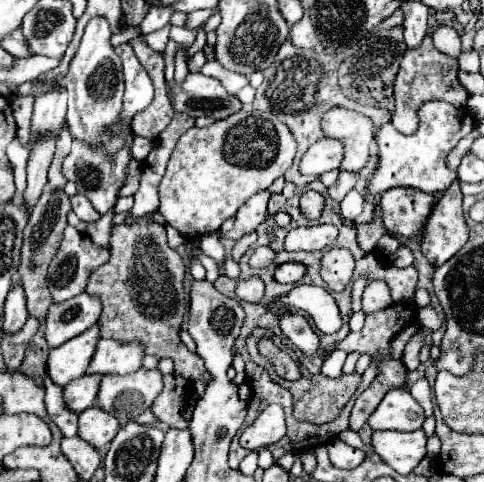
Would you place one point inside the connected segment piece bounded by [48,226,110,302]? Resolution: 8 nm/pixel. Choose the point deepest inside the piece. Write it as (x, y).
(77, 257)

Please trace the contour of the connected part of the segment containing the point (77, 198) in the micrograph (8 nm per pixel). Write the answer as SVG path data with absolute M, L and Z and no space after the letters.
M82 194L70 196L70 204L72 204L74 214L76 214L80 220L84 220L84 222L96 222L96 220L100 218L100 214L92 208L90 200L88 200L86 196L82 196Z

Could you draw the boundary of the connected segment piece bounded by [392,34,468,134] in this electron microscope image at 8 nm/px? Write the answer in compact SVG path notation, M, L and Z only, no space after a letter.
M428 34L424 38L422 46L418 46L418 50L404 52L404 58L402 58L396 82L394 82L394 100L396 100L396 110L392 116L392 126L402 134L416 132L416 128L418 128L416 110L426 100L446 100L458 108L466 106L468 92L458 80L458 60L438 52L432 44L430 34Z

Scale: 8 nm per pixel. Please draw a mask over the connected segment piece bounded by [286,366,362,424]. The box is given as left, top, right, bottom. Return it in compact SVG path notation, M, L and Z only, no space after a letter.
M300 366L300 372L300 380L286 380L286 388L294 396L294 416L310 424L336 420L362 378L350 376L350 382L334 382L324 374L310 374L304 366Z

